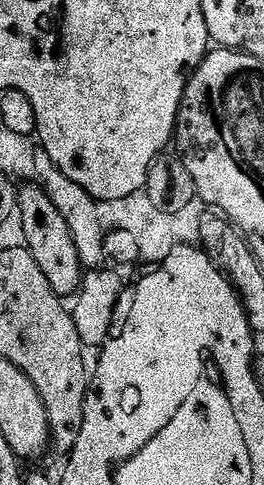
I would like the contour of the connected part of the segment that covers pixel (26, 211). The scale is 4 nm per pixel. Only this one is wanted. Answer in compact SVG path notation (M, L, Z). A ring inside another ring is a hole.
M41 185L21 188L18 191L17 218L22 218L22 235L26 250L36 257L36 265L48 277L48 285L52 285L54 292L60 297L77 296L82 285L84 268L80 261L80 253L76 253L76 241L72 241L72 229L68 229L68 221L60 217L60 209L52 205L48 193Z

